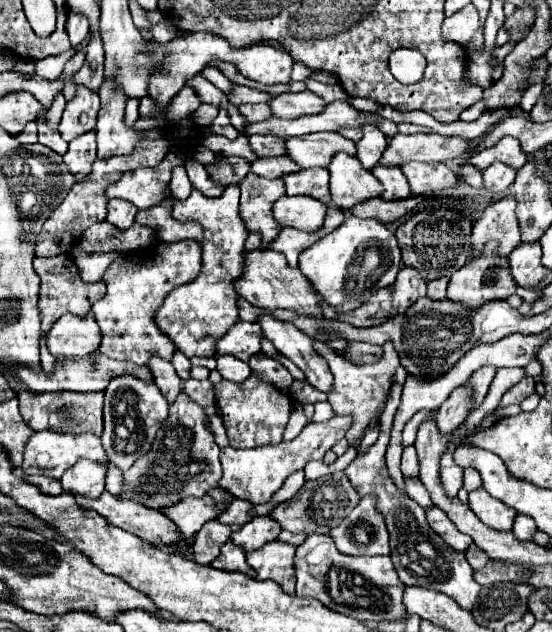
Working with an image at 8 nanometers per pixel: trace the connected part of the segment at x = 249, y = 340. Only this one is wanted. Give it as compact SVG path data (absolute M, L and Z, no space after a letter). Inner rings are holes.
M239 319L219 341L215 341L215 357L233 355L241 361L249 361L251 355L261 351L261 337L263 331L259 331L259 323Z

